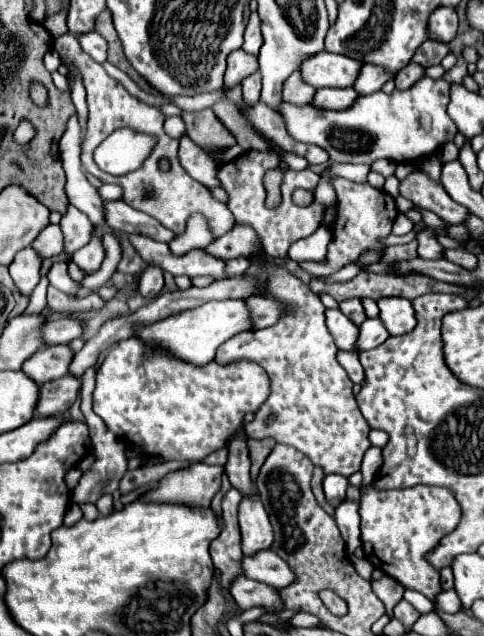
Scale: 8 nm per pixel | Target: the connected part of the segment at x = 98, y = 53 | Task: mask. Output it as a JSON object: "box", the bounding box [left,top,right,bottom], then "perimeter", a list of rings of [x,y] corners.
{"box":[79,33,107,63],"perimeter":[[[85,33],[85,37],[79,37],[79,43],[85,53],[89,53],[97,63],[107,61],[107,41],[99,33]]]}

